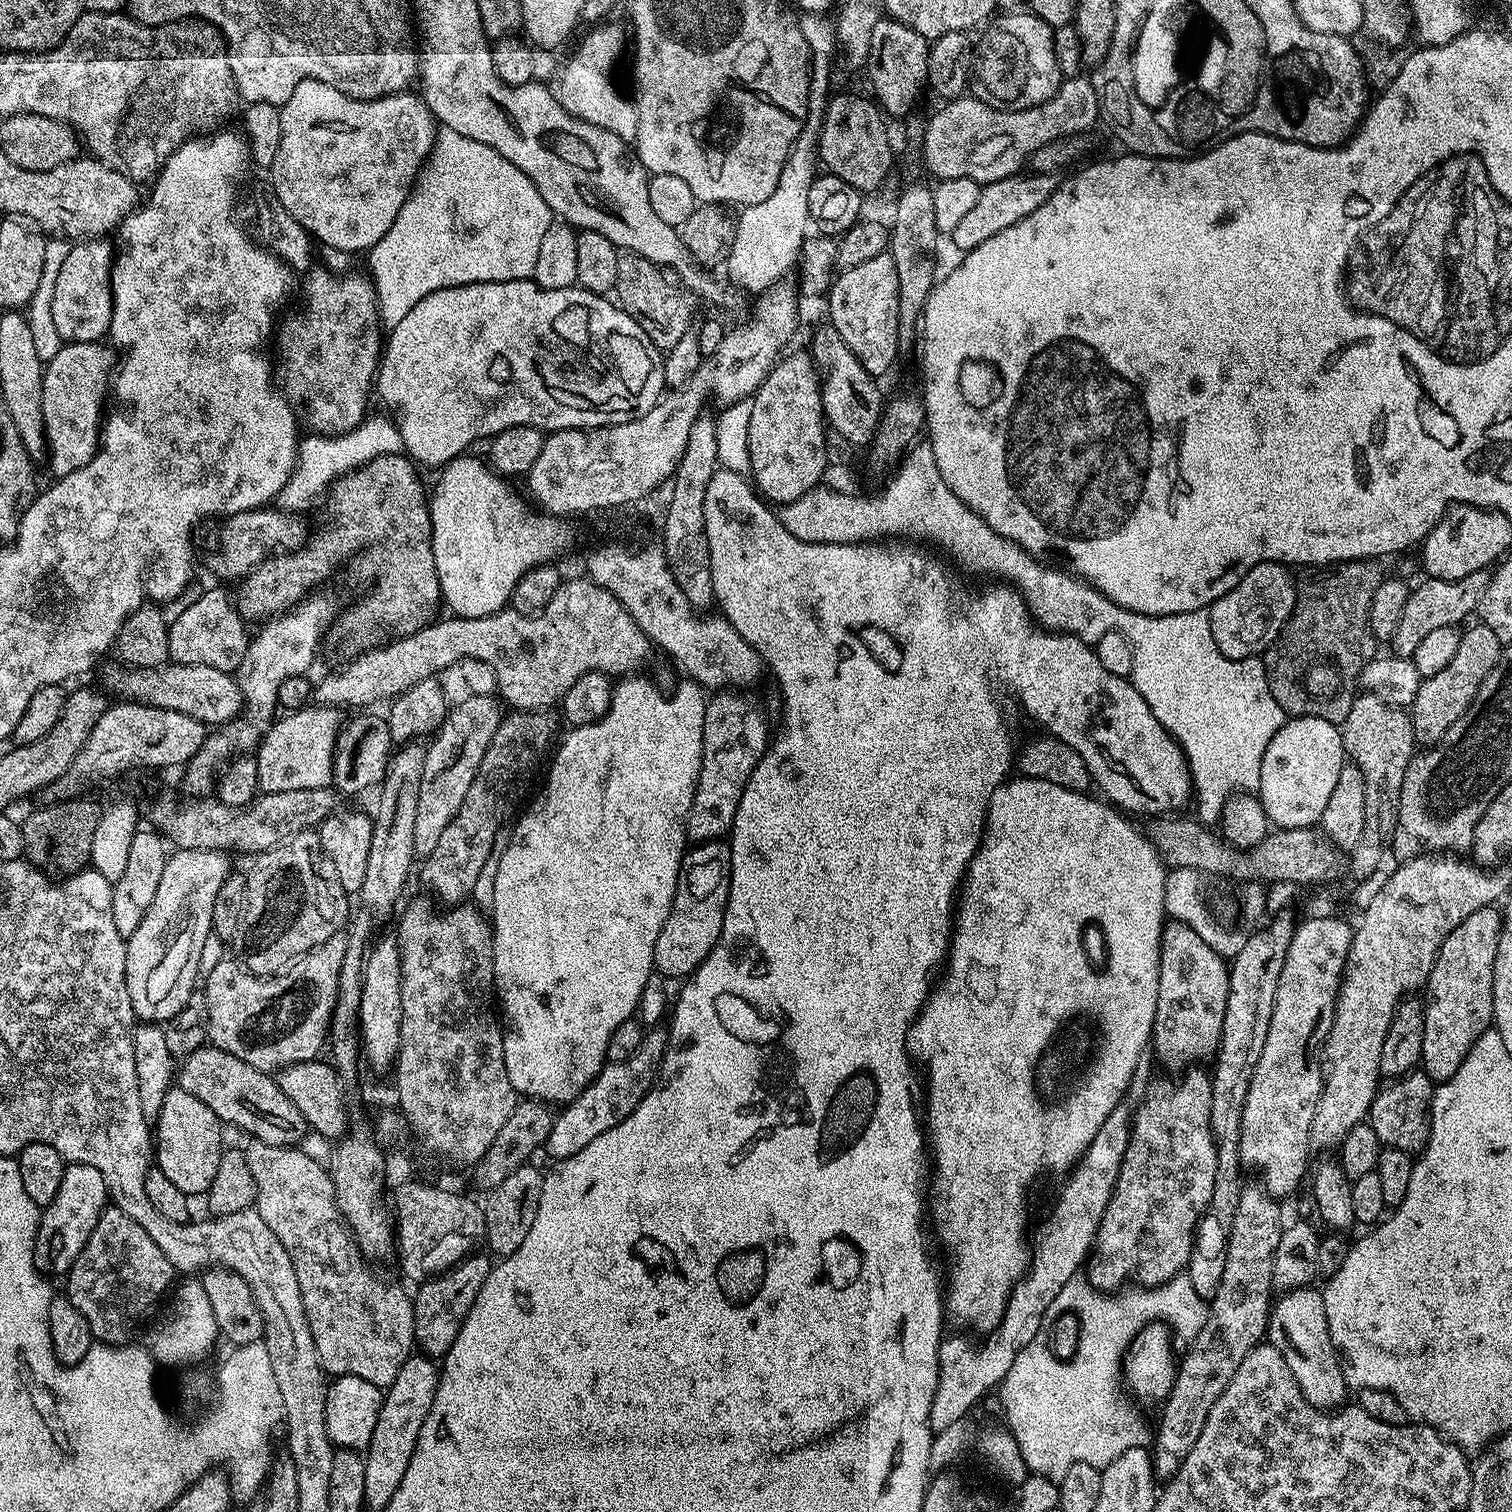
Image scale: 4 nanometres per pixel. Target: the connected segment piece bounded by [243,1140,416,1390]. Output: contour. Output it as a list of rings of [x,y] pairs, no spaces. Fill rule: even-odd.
[[[252,1140],[249,1145],[243,1154],[250,1174],[254,1174],[254,1207],[294,1262],[320,1367],[329,1377],[347,1376],[353,1381],[366,1378],[366,1382],[387,1390],[414,1352],[413,1297],[406,1289],[379,1280],[372,1273],[373,1265],[360,1255],[338,1210],[332,1177],[325,1165],[323,1168],[314,1157],[296,1152],[300,1150],[281,1150],[261,1140]]]

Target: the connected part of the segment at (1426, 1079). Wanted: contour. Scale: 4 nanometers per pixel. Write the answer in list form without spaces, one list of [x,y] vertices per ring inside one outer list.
[[[1422,1070],[1410,1071],[1404,1076],[1385,1083],[1377,1091],[1366,1120],[1371,1124],[1374,1134],[1378,1134],[1383,1147],[1397,1148],[1413,1154],[1423,1152],[1430,1138],[1433,1091],[1434,1081]]]

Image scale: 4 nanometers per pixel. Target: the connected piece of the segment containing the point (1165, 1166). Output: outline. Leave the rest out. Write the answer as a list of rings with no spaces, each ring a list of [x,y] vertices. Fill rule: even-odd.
[[[1189,1067],[1181,1080],[1149,1083],[1143,1100],[1135,1105],[1118,1182],[1106,1206],[1106,1214],[1102,1214],[1100,1219],[1096,1242],[1087,1265],[1086,1279],[1099,1291],[1112,1294],[1132,1281],[1146,1288],[1156,1288],[1170,1278],[1181,1275],[1188,1267],[1196,1228],[1204,1217],[1214,1188],[1216,1169],[1216,1147],[1210,1130],[1212,1082],[1209,1073],[1200,1068],[1203,1067]]]

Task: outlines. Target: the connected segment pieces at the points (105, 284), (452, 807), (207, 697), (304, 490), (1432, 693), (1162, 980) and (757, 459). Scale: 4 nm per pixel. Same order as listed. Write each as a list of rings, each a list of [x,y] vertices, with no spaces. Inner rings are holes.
[[[99,239],[76,242],[58,270],[58,282],[54,282],[54,330],[58,330],[61,341],[87,346],[91,340],[103,337],[112,321],[112,261],[114,248],[100,244]]]
[[[465,695],[460,705],[453,707],[438,731],[431,737],[427,745],[426,762],[422,766],[422,786],[418,790],[418,814],[414,817],[414,846],[417,857],[430,855],[434,846],[438,846],[438,838],[445,832],[446,826],[462,810],[462,801],[470,794],[470,786],[478,774],[478,766],[482,766],[482,754],[490,746],[490,738],[494,738],[494,730],[498,730],[502,712],[492,708],[493,697]]]
[[[169,662],[158,668],[129,668],[119,663],[104,668],[104,680],[117,692],[117,697],[127,698],[137,704],[149,704],[166,710],[178,710],[178,714],[190,714],[206,726],[222,726],[237,719],[242,712],[240,688],[235,675],[223,672],[223,667],[207,662]]]
[[[384,414],[369,415],[357,428],[343,432],[341,436],[305,435],[300,441],[292,476],[276,496],[275,507],[281,510],[305,510],[311,506],[312,500],[318,499],[320,495],[321,499],[340,477],[355,472],[374,458],[395,456],[403,452],[404,438],[398,434],[395,423]]]
[[[1479,622],[1473,624],[1473,628],[1465,627],[1461,631],[1454,658],[1451,658],[1438,674],[1420,681],[1418,694],[1410,705],[1412,729],[1416,735],[1417,745],[1431,746],[1442,739],[1446,730],[1450,730],[1450,726],[1454,726],[1454,722],[1458,722],[1458,718],[1466,714],[1486,674],[1490,674],[1490,670],[1494,670],[1498,662],[1502,651],[1500,639],[1494,635],[1494,630],[1490,630],[1490,626]]]
[[[1168,922],[1164,925],[1164,933],[1160,939],[1160,973],[1158,974],[1158,1002],[1156,1003],[1156,1013],[1154,1014],[1154,1026],[1152,1027],[1152,1038],[1150,1041],[1150,1048],[1156,1051],[1156,1056],[1165,1064],[1166,1067],[1172,1066],[1180,1067],[1180,1070],[1187,1066],[1193,1065],[1195,1062],[1204,1062],[1207,1058],[1215,1057],[1216,1047],[1220,1044],[1220,1035],[1222,1034],[1222,1018],[1226,1018],[1226,998],[1228,997],[1228,969],[1229,965],[1226,960],[1219,956],[1214,950],[1210,948],[1190,928],[1190,926],[1177,922]]]
[[[804,351],[781,359],[753,393],[748,427],[750,476],[759,495],[773,505],[802,498],[823,481],[824,468],[829,467],[820,385],[821,373]]]

